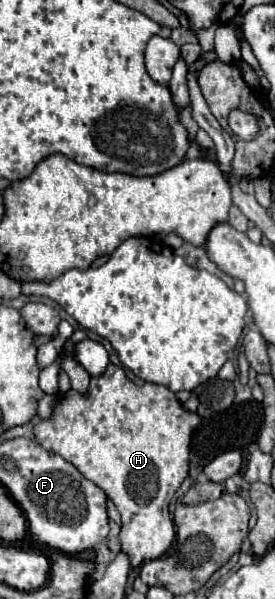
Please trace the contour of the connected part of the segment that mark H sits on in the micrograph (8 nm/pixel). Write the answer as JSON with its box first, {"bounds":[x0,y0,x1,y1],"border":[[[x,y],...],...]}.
{"bounds":[34,363,200,567],"border":[[[110,363],[102,377],[94,377],[90,381],[88,395],[70,391],[54,407],[52,419],[42,419],[34,427],[34,433],[36,441],[44,449],[58,453],[62,459],[72,463],[86,479],[96,483],[108,495],[108,499],[114,501],[122,517],[122,551],[130,557],[130,565],[138,567],[144,561],[160,559],[174,543],[176,533],[168,513],[168,505],[188,475],[190,437],[198,423],[200,417],[186,411],[170,389],[154,383],[136,385],[126,377],[122,367]]]}

